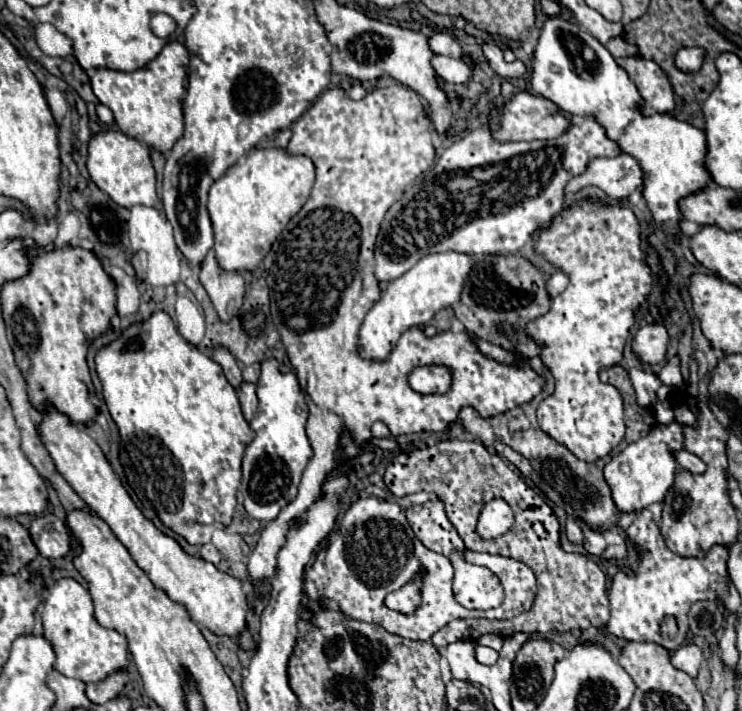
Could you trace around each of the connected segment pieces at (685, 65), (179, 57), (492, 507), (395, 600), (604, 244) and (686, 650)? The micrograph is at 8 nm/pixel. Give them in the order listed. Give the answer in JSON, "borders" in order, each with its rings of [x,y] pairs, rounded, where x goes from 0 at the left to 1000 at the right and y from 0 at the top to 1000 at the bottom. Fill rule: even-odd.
{"borders":[[[[925,68],[922,70],[925,87],[919,87],[919,70],[914,70],[914,76],[911,76],[911,96],[925,101],[925,104],[927,101],[941,101],[946,96],[946,90],[949,90],[949,79],[951,79],[951,73],[943,70],[943,68]]],[[[232,56],[194,96],[181,101],[132,96],[127,98],[121,118],[129,138],[151,155],[159,180],[170,191],[197,200],[199,205],[213,208],[218,214],[226,214],[248,186],[245,143],[251,138],[253,121],[253,87],[253,68],[245,59]]],[[[668,700],[652,712],[644,729],[644,748],[650,757],[668,757],[685,748],[690,737],[693,737],[693,726],[687,712],[679,703]]],[[[563,816],[558,821],[547,821],[547,827],[539,827],[536,833],[528,833],[520,838],[520,852],[531,855],[536,861],[558,861],[558,855],[566,850],[566,827]]],[[[787,281],[757,295],[744,309],[744,318],[733,323],[722,338],[722,354],[763,383],[768,391],[763,408],[743,422],[739,442],[712,456],[712,470],[728,484],[728,501],[749,532],[747,554],[730,563],[725,571],[725,596],[741,616],[763,627],[776,644],[803,650],[819,641],[836,624],[844,608],[841,560],[827,543],[811,540],[806,526],[809,518],[827,515],[838,506],[846,464],[854,453],[854,436],[879,408],[876,377],[868,371],[868,354],[863,352],[863,318],[849,293],[814,290],[798,281]]],[[[922,906],[922,909],[916,909],[908,917],[906,934],[914,942],[925,945],[927,951],[938,954],[941,951],[941,942],[943,942],[943,934],[946,934],[946,914],[938,906]]]]}

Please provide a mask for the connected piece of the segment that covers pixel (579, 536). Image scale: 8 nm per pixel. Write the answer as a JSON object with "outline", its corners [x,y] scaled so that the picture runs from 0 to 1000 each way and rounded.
{"outline":[[[774,731],[763,734],[763,757],[771,765],[787,765],[787,748],[784,748],[784,743]]]}

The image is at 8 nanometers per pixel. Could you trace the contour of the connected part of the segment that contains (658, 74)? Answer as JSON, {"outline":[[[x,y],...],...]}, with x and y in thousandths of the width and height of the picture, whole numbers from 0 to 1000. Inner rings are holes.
{"outline":[[[854,79],[854,82],[836,84],[836,93],[846,101],[846,107],[860,121],[863,135],[868,138],[865,155],[871,160],[884,160],[884,158],[898,160],[908,155],[906,121],[884,87],[871,84],[865,79]]]}

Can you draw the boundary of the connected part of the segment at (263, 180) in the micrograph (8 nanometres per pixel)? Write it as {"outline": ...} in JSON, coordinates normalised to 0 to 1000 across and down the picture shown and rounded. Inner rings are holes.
{"outline":[[[348,208],[334,214],[326,228],[310,233],[299,250],[294,250],[283,264],[280,298],[288,318],[288,354],[291,366],[305,380],[342,380],[353,363],[364,354],[367,340],[383,323],[396,301],[410,290],[423,262],[423,231],[415,219],[396,219],[380,208]]]}

